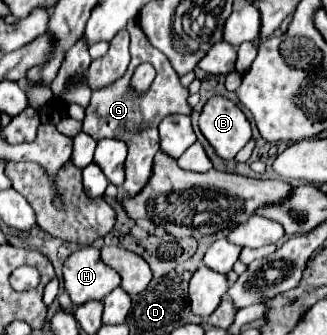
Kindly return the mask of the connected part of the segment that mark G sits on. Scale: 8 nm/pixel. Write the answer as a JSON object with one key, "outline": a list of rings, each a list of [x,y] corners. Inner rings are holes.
{"outline":[[[132,20],[128,24],[128,32],[130,32],[130,54],[132,54],[130,66],[128,66],[128,70],[122,78],[118,78],[116,82],[92,92],[90,104],[86,108],[84,132],[90,134],[94,140],[116,138],[116,140],[124,140],[128,144],[126,180],[124,180],[122,188],[128,196],[136,196],[152,176],[154,154],[160,150],[160,144],[158,144],[158,124],[160,124],[160,120],[164,116],[170,116],[170,114],[190,114],[192,108],[186,102],[188,90],[180,84],[178,74],[174,74],[174,68],[160,54],[160,50],[150,46],[150,40],[142,34],[142,30],[138,30],[136,20]],[[142,62],[150,62],[156,68],[156,78],[154,78],[154,82],[152,82],[152,86],[146,94],[134,96],[130,92],[128,84],[130,84],[132,74],[134,74],[134,68]]]}

